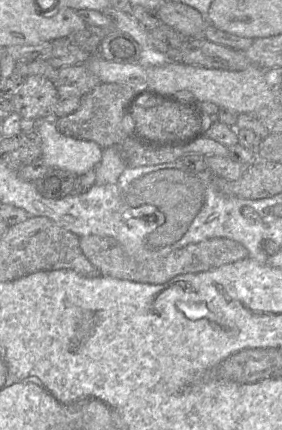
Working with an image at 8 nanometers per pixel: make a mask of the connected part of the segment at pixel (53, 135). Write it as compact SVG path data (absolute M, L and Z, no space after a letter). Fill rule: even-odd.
M56 119L36 121L42 142L42 155L39 159L50 168L58 168L80 176L95 168L101 161L103 148L92 141L77 140L62 134Z

